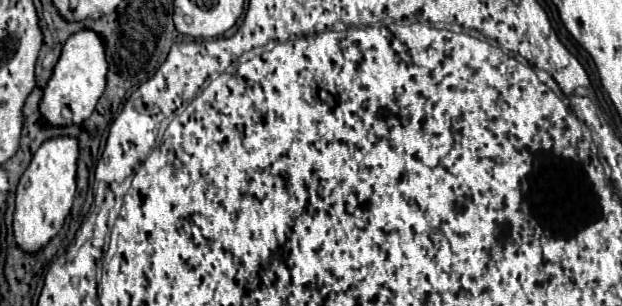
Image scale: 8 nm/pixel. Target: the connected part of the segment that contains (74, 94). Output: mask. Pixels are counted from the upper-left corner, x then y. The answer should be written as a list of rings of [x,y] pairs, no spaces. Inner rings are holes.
[[[82,29],[68,37],[64,43],[62,55],[52,71],[52,77],[44,89],[44,97],[40,101],[40,113],[46,123],[50,125],[70,125],[70,123],[82,123],[88,119],[102,97],[106,89],[106,43],[98,39],[96,31]],[[66,105],[66,107],[64,107]]]

